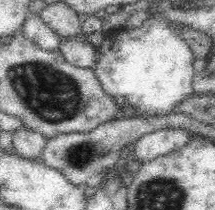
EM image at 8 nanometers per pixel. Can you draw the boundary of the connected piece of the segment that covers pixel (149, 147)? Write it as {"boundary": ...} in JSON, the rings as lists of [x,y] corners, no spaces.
{"boundary":[[[165,126],[162,130],[157,130],[145,135],[142,135],[138,140],[134,142],[134,160],[145,163],[154,160],[160,155],[166,156],[171,152],[183,149],[190,140],[191,133],[182,129],[172,129]]]}

